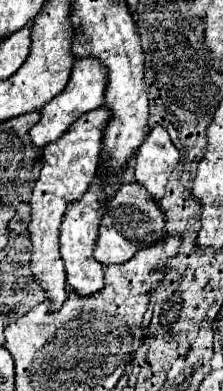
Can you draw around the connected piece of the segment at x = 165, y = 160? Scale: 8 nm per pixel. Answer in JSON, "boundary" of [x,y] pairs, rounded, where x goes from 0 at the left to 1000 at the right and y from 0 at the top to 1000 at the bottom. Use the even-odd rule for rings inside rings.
{"boundary":[[[695,320],[614,386],[605,458],[713,514],[740,499],[740,468],[803,412],[803,386],[767,366],[740,325]]]}

